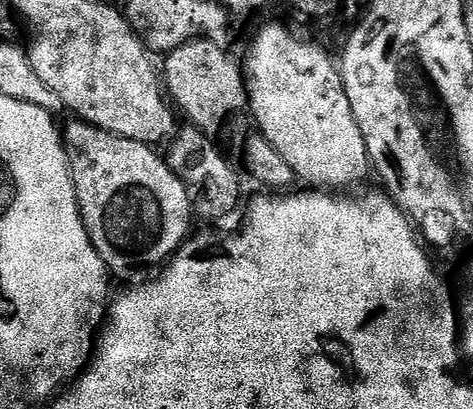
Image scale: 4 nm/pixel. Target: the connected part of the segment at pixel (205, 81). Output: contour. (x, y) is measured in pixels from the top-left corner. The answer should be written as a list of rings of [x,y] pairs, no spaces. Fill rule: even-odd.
[[[199,38],[190,40],[165,57],[162,80],[175,107],[188,116],[193,127],[204,133],[215,134],[237,112],[245,113],[248,108],[244,72],[230,56],[224,56],[224,49],[216,46],[213,40]],[[206,56],[222,56],[219,60],[209,60]]]

